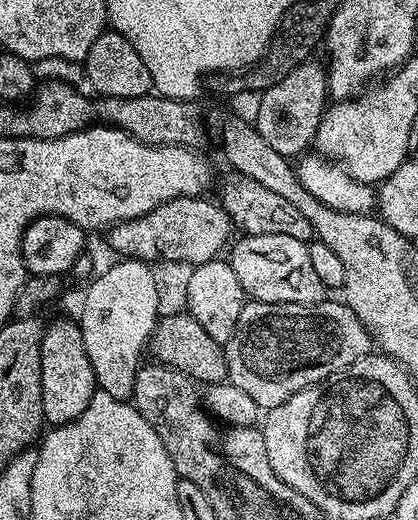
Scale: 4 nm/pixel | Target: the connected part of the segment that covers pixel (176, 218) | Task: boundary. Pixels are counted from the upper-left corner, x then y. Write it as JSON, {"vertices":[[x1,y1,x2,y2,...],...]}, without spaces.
{"vertices":[[194,195,162,203,141,217,116,223,106,235,108,245,119,257,142,260,148,265,155,265,158,259,164,259,167,263,198,265,216,258,220,254,219,250,232,242,231,231,233,224,229,213,225,213,218,202,211,200,210,203,207,197]]}

